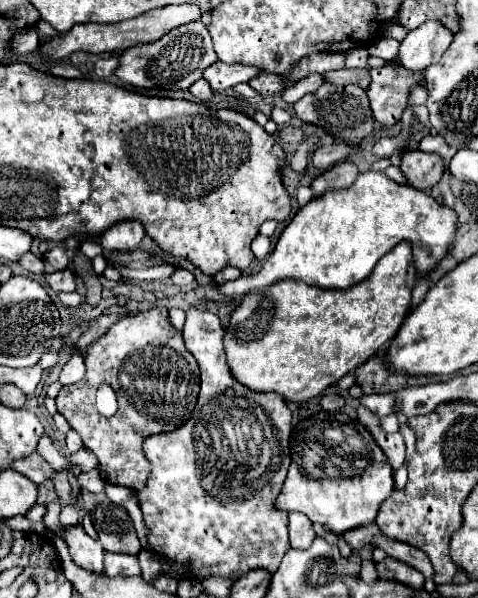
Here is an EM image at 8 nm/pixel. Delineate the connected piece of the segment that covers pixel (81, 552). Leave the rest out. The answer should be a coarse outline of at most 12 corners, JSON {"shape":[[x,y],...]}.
{"shape":[[59,499],[47,503],[43,523],[67,543],[79,567],[101,573],[103,547],[81,523],[59,521]]}

